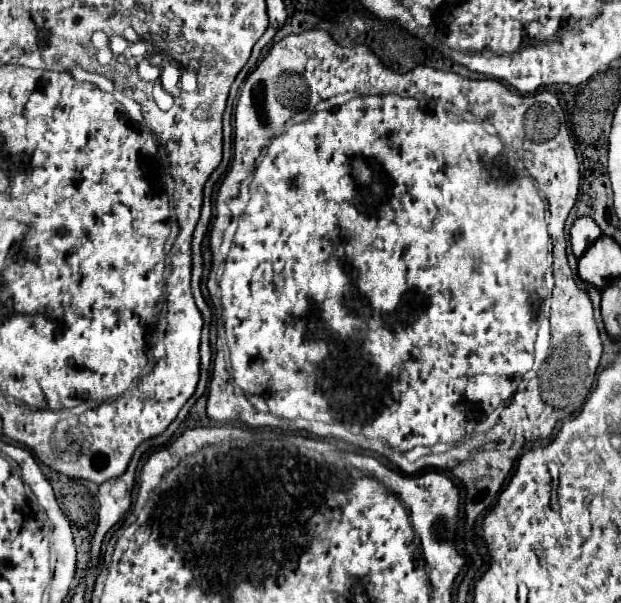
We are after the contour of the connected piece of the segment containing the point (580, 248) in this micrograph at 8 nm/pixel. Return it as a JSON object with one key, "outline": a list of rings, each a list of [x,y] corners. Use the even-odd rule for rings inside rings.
{"outline":[[[582,216],[578,220],[574,220],[572,230],[570,230],[570,242],[572,242],[572,254],[576,258],[580,258],[586,248],[590,244],[594,244],[598,238],[602,236],[600,228],[594,224],[594,220],[590,220],[588,216]]]}

